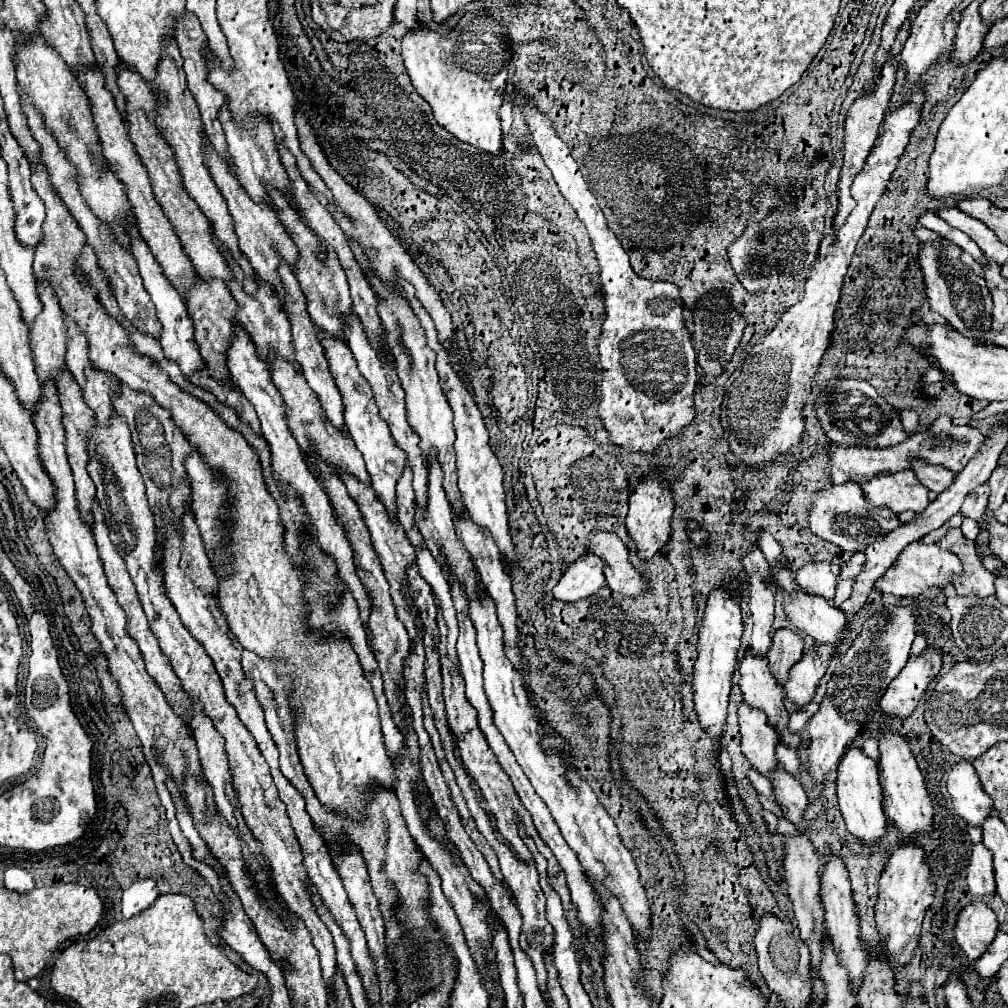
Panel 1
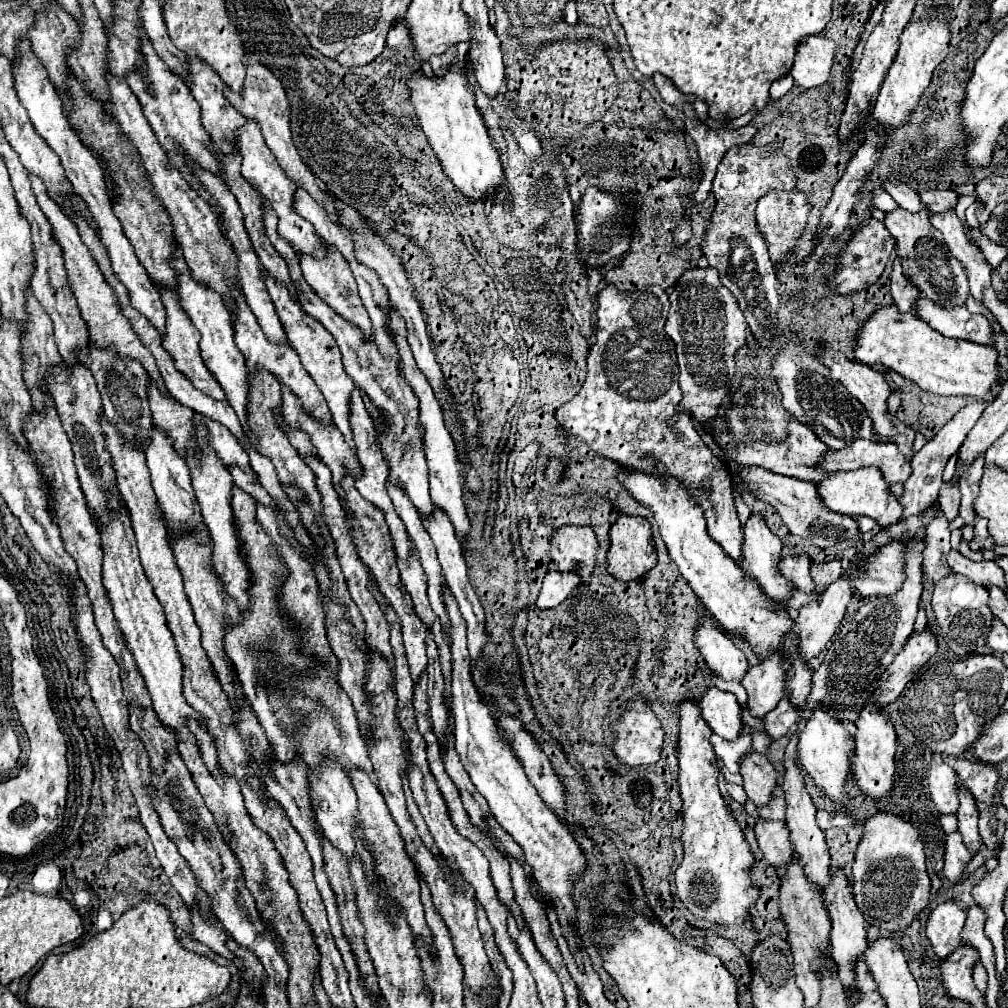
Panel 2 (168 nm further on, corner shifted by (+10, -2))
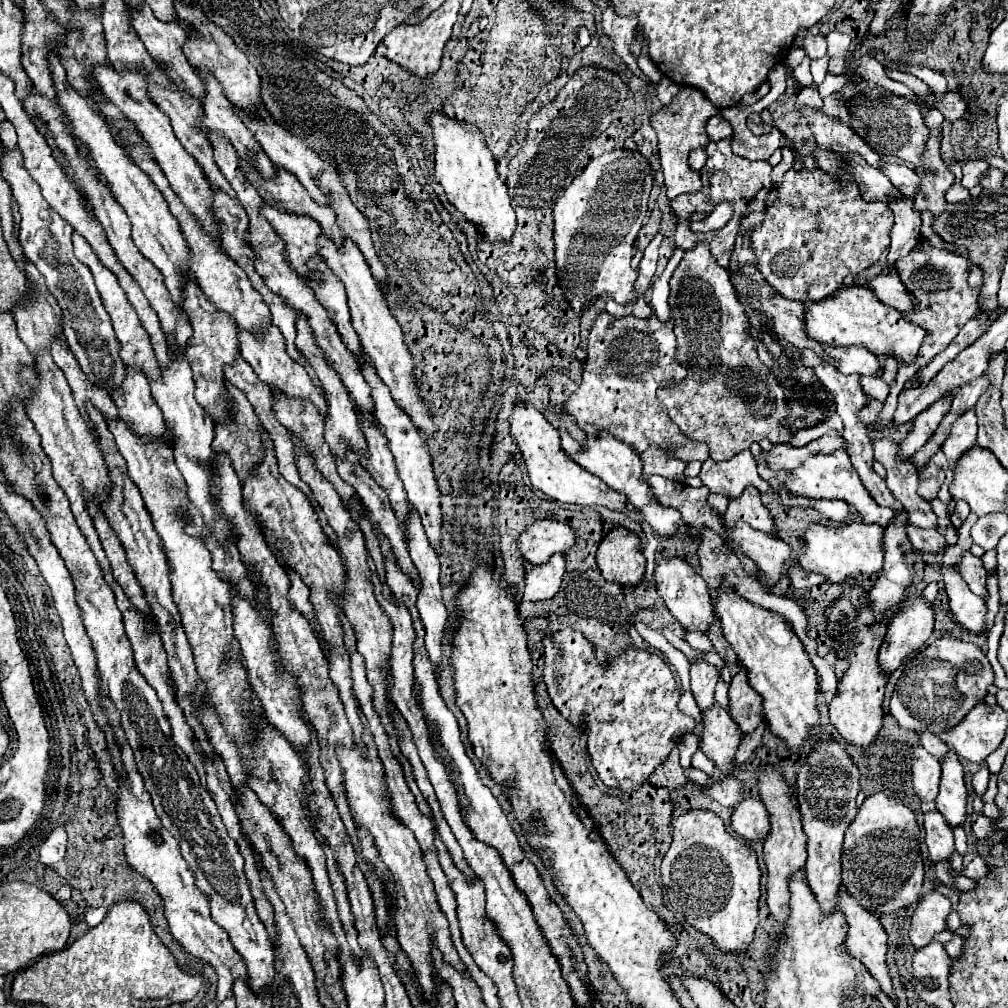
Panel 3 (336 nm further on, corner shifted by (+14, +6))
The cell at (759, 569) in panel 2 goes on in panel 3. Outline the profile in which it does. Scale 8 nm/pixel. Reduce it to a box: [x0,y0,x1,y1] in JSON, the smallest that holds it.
[724,486,772,534]

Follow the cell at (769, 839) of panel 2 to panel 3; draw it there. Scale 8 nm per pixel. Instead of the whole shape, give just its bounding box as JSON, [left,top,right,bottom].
[730,796,770,840]

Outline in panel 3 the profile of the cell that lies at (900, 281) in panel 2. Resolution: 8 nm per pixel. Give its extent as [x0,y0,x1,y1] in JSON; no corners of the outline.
[888,198,921,268]

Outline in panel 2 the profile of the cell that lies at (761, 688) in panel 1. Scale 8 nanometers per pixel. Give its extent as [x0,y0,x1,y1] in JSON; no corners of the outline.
[694,620,748,682]

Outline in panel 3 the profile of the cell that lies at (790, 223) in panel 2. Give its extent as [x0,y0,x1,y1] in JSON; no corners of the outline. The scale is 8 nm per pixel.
[752,170,894,302]

